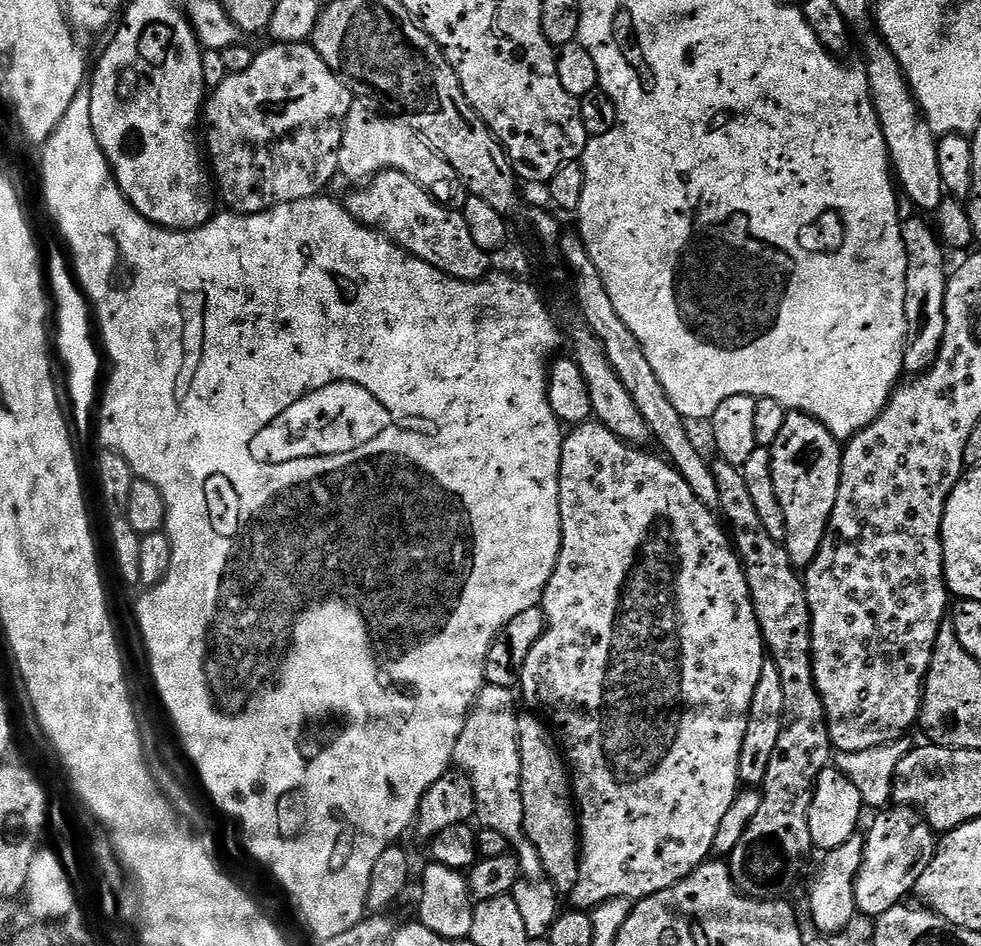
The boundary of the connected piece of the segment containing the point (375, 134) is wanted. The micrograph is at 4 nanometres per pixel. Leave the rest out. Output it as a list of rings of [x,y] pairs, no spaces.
[[[359,98],[353,99],[344,119],[338,150],[338,172],[348,180],[360,180],[356,182],[367,182],[379,172],[401,172],[423,186],[439,204],[460,210],[466,199],[464,181],[445,156],[440,155],[409,124],[403,124],[396,117]]]

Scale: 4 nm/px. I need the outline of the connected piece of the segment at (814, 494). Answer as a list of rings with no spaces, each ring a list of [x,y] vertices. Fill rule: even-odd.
[[[795,410],[789,411],[786,426],[782,426],[778,438],[771,446],[772,477],[774,491],[778,493],[778,502],[782,502],[782,514],[786,514],[786,538],[782,542],[790,554],[790,562],[798,570],[806,570],[814,562],[818,550],[828,533],[828,523],[834,510],[834,502],[838,498],[838,482],[840,481],[841,441],[835,440],[813,416]]]

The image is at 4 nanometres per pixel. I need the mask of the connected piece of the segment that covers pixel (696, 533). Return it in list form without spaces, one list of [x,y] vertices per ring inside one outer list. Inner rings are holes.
[[[577,424],[565,435],[558,486],[562,530],[560,553],[542,601],[546,627],[542,638],[534,642],[534,650],[530,650],[526,658],[526,666],[522,666],[518,685],[523,703],[525,700],[529,709],[543,713],[554,729],[570,769],[580,822],[580,873],[570,893],[570,904],[581,910],[595,910],[614,898],[626,898],[633,902],[644,900],[684,880],[713,855],[718,826],[722,826],[726,810],[730,810],[736,793],[742,788],[739,770],[742,738],[746,738],[750,702],[766,659],[764,636],[754,614],[744,565],[736,555],[725,525],[718,519],[717,513],[707,508],[696,497],[694,490],[686,486],[684,479],[663,455],[644,451],[648,450],[615,436],[605,424]]]

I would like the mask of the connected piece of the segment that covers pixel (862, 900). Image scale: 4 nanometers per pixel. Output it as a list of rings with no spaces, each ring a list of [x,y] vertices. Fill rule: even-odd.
[[[892,806],[877,811],[875,816],[876,821],[869,826],[864,836],[864,857],[853,884],[857,913],[869,918],[886,914],[886,910],[905,903],[904,895],[911,893],[918,878],[926,874],[926,866],[930,866],[938,843],[937,833],[933,832],[924,821],[924,815],[915,808]]]

